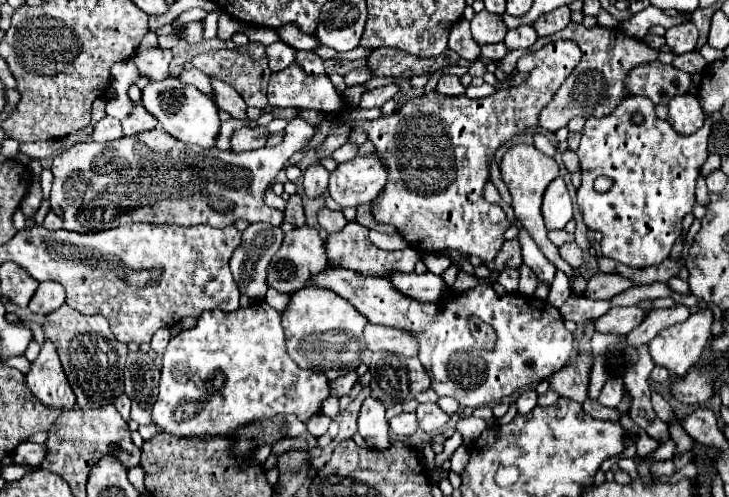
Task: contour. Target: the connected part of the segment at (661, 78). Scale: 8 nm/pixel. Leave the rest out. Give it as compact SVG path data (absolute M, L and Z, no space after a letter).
M651 61L631 69L625 85L633 95L649 97L655 105L669 105L673 97L689 91L691 75L675 69L673 65Z

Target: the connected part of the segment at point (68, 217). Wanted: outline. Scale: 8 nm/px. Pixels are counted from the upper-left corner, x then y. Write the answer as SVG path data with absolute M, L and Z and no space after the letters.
M297 117L285 127L285 137L275 147L261 147L247 153L201 149L197 145L185 145L175 137L167 135L163 129L153 129L133 137L121 137L113 143L77 143L67 151L59 153L51 165L53 189L51 189L51 209L63 219L63 229L77 233L95 231L95 199L99 199L99 227L119 227L131 223L155 223L155 225L211 225L223 229L233 225L237 219L249 223L265 221L271 225L281 225L283 213L265 205L265 191L275 181L277 173L285 167L289 157L303 149L315 133L315 127L305 119Z

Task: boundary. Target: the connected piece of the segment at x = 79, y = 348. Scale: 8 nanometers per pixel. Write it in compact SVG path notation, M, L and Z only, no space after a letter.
M69 305L45 315L45 337L57 345L65 375L77 397L81 409L111 405L123 393L123 371L127 359L127 345L119 343L109 325L97 317L81 315Z

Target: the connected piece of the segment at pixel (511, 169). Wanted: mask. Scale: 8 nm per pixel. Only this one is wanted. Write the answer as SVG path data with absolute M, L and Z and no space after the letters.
M519 143L519 145L513 145L513 147L505 153L499 169L501 169L501 177L503 177L505 185L507 185L509 191L511 191L511 197L513 197L513 205L511 205L511 207L513 207L517 219L519 219L521 225L527 229L527 233L535 239L535 243L539 245L539 249L549 257L549 261L551 261L559 271L563 271L563 273L571 279L571 277L573 277L573 269L571 269L571 265L569 265L567 261L563 261L563 257L559 255L557 247L547 239L547 229L545 229L543 215L541 215L543 193L545 193L547 185L559 175L559 165L557 165L557 161L555 161L553 157L543 155L543 153L537 151L533 145Z

